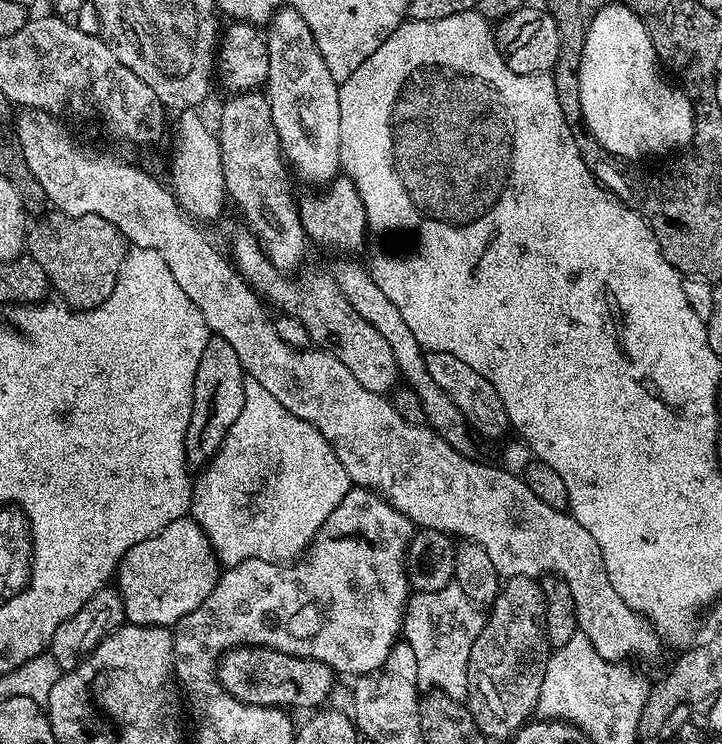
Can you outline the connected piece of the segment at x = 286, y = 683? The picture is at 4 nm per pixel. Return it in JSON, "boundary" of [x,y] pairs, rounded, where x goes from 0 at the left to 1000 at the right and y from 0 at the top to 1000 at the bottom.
{"boundary":[[[334,868],[321,871],[320,875],[312,876],[310,880],[305,883],[299,894],[299,913],[305,915],[305,921],[312,925],[325,941],[334,941],[342,946],[368,949],[370,952],[391,952],[395,954],[406,954],[404,952],[432,952],[427,954],[438,954],[450,945],[447,941],[453,938],[460,923],[465,919],[467,905],[463,902],[463,898],[463,905],[460,905],[460,898],[454,892],[458,891],[449,884],[403,882],[402,879],[386,876],[378,871]]]}

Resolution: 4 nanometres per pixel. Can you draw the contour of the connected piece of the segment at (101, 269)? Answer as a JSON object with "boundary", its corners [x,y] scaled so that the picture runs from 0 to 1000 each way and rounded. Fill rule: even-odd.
{"boundary":[[[76,282],[51,296],[55,297],[46,306],[43,302],[37,308],[36,339],[53,352],[53,358],[58,358],[58,363],[64,363],[76,397],[101,417],[133,414],[147,406],[180,332],[163,304],[130,288],[94,290]]]}

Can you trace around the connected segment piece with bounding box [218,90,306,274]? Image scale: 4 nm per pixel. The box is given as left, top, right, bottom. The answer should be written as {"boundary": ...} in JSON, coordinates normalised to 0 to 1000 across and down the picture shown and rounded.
{"boundary":[[[364,122],[328,124],[310,140],[305,151],[305,175],[302,184],[306,202],[307,233],[312,235],[314,267],[327,273],[330,284],[345,301],[348,316],[360,324],[366,339],[375,347],[377,355],[388,366],[404,368],[421,349],[424,319],[416,297],[411,259],[404,259],[406,233],[388,202],[388,187],[380,175],[380,159],[374,159],[374,137]]]}

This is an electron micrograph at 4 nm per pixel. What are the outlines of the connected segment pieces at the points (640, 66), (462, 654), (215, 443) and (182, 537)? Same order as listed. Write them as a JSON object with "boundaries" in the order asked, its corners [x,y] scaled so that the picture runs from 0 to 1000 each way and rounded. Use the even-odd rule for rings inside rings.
{"boundaries":[[[[864,3],[838,4],[832,8],[817,30],[806,67],[803,144],[810,171],[834,200],[866,216],[880,218],[878,215],[886,215],[891,210],[914,210],[918,204],[931,207],[957,195],[964,180],[965,152],[961,141],[946,117],[938,116],[929,106],[925,109],[914,94],[917,95],[917,86],[910,79],[902,47],[884,19],[875,16]]],[[[630,782],[612,793],[566,800],[565,815],[560,819],[557,860],[573,874],[583,921],[594,919],[594,926],[647,942],[651,868],[657,868],[657,858],[662,858],[672,832],[672,824],[640,798]]],[[[306,452],[289,454],[285,470],[280,470],[280,481],[274,485],[274,503],[269,503],[266,555],[255,590],[255,616],[267,630],[281,630],[296,617],[319,573],[324,573],[330,556],[335,556],[335,540],[341,540],[339,504],[335,487],[330,487],[330,476],[324,476],[319,460]]],[[[265,696],[235,702],[217,720],[175,739],[158,770],[158,785],[172,810],[172,831],[191,841],[241,841],[263,820],[274,820],[296,793],[307,759],[285,718]]]]}

